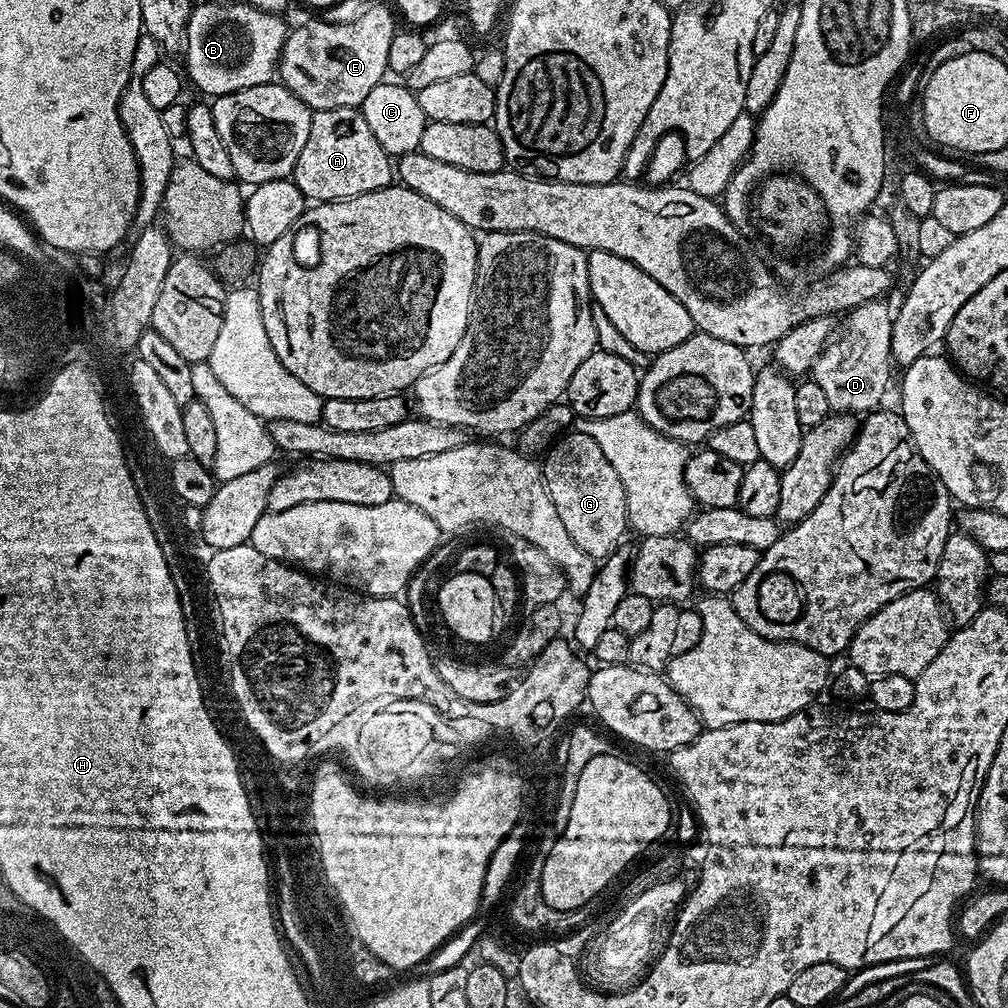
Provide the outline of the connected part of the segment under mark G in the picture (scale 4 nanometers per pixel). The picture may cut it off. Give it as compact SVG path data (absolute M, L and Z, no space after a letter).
M575 430L561 435L558 440L542 456L544 485L550 494L550 502L554 502L554 510L558 510L558 518L566 525L570 538L574 538L574 546L590 558L598 562L607 560L611 552L616 551L625 539L624 528L629 527L628 507L626 506L626 490L622 490L622 478L618 478L618 470L610 466L606 454L602 454L602 446L594 442L586 434Z

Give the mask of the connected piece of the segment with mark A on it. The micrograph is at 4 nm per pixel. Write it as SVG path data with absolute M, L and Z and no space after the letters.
M359 108L322 110L312 114L310 138L306 138L302 154L298 154L290 179L305 201L345 200L389 187L394 180L394 160L382 150L382 142L374 138Z

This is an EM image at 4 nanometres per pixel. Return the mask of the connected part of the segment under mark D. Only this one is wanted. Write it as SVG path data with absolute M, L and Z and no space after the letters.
M882 300L871 301L847 313L842 334L826 344L815 360L811 379L823 389L833 413L866 414L875 411L888 390L894 316L884 303Z

